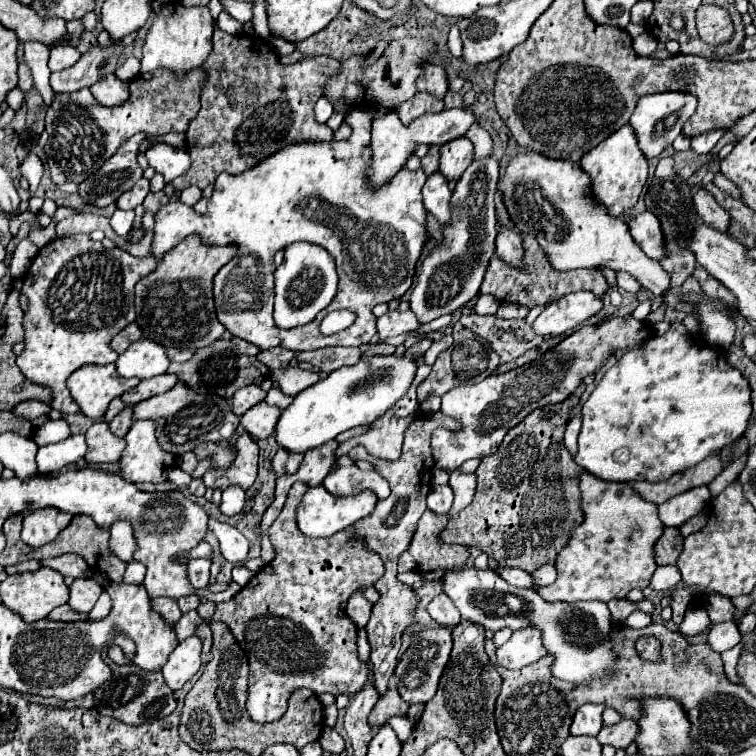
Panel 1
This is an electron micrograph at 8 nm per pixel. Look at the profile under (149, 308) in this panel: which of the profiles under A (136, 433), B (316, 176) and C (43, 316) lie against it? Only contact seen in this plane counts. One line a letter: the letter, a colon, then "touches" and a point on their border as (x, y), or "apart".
A: apart
B: touches (215, 274)
C: touches (134, 290)

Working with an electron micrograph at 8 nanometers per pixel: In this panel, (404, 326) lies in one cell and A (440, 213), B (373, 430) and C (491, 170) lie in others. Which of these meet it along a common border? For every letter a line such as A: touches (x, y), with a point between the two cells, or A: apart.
A: apart
B: apart
C: touches (415, 315)

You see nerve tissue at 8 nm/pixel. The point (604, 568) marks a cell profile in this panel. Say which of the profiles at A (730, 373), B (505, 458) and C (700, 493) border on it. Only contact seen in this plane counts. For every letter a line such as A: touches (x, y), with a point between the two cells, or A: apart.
A: touches (604, 479)
B: touches (581, 520)
C: touches (659, 517)

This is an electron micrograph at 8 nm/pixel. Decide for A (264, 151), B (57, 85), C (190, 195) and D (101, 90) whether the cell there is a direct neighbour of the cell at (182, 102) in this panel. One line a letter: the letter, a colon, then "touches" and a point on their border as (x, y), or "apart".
A: touches (199, 97)
B: touches (72, 91)
C: apart
D: touches (106, 105)

